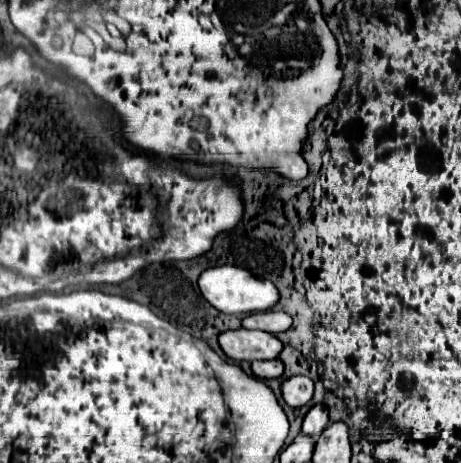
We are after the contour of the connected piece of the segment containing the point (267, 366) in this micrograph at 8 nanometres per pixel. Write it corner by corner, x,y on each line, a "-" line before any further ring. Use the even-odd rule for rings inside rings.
270,359
270,361
252,361
252,373
260,379
272,379
272,377
282,377
284,365
280,359

